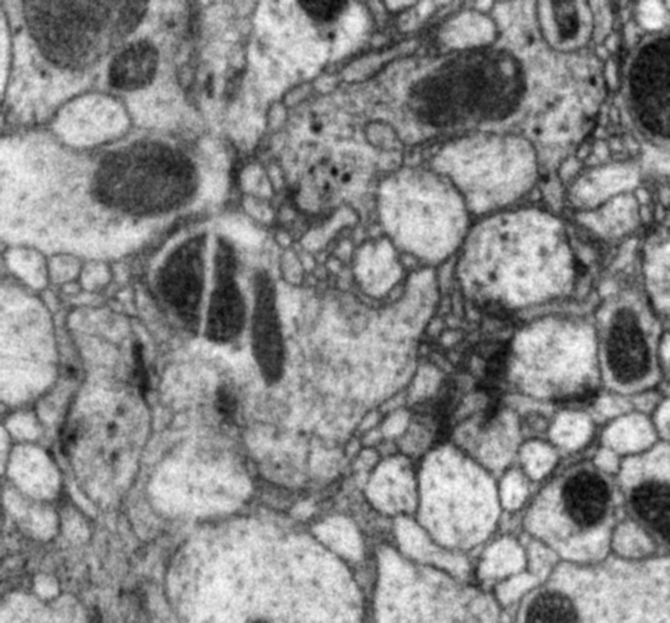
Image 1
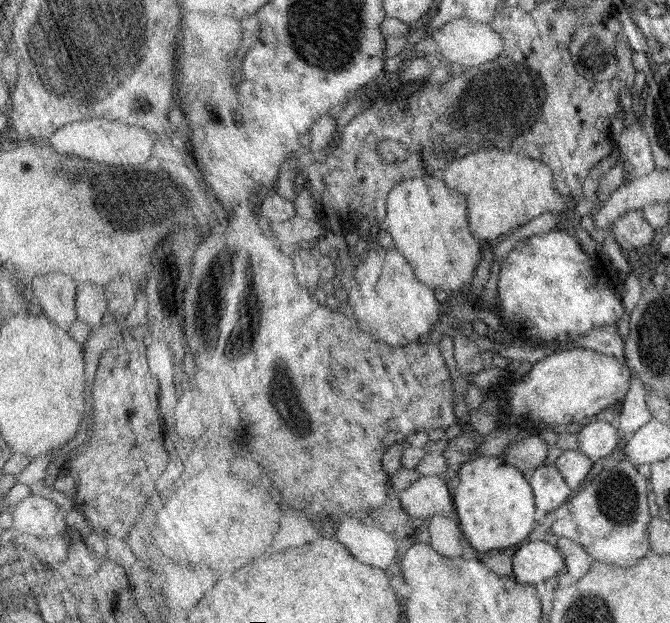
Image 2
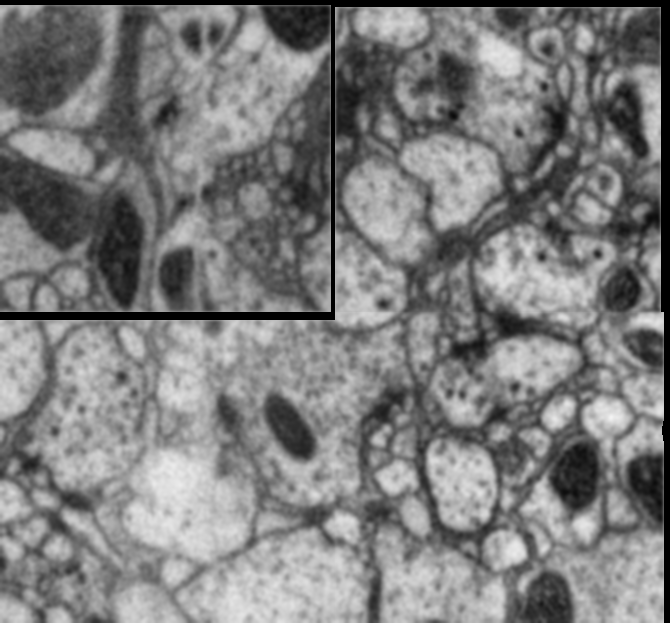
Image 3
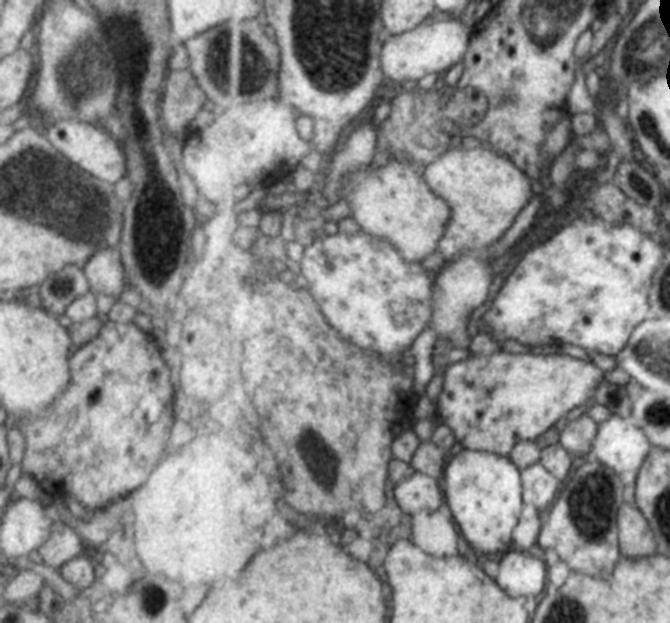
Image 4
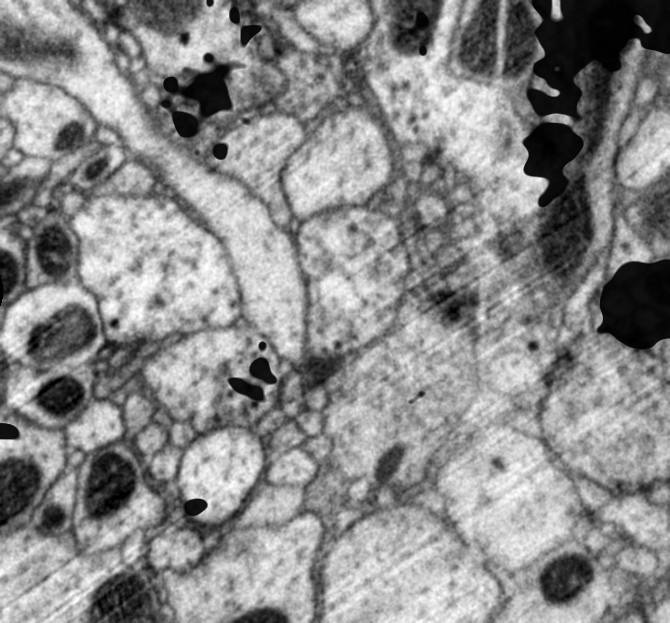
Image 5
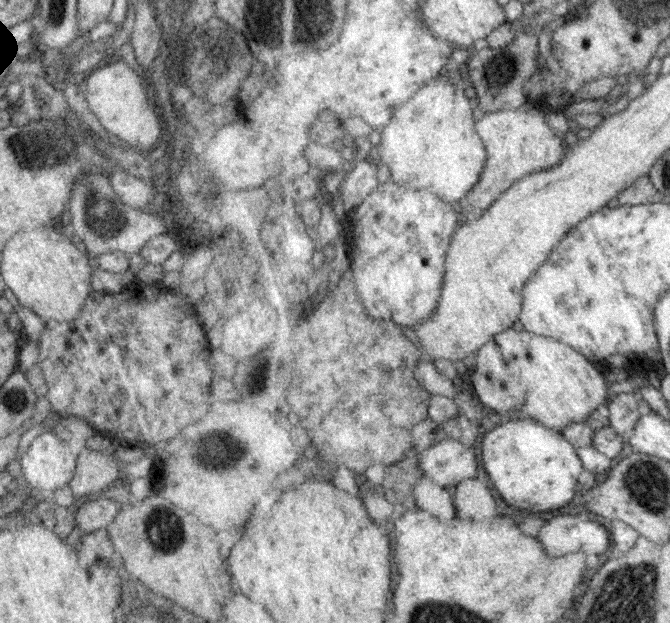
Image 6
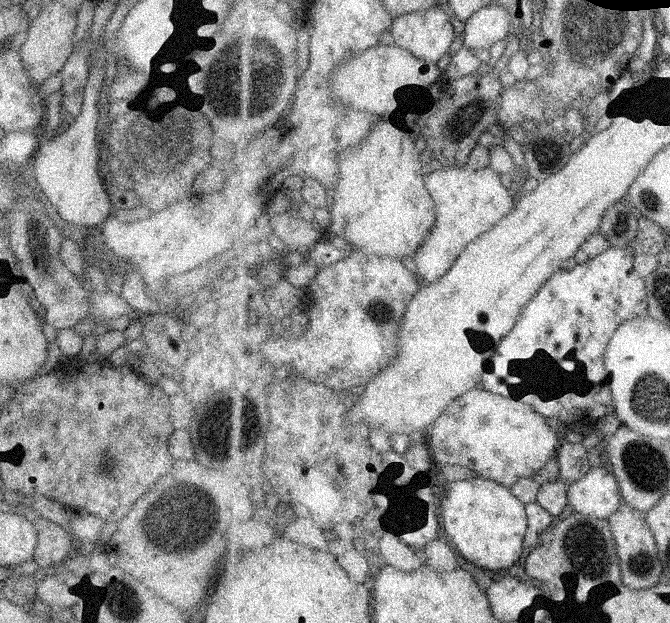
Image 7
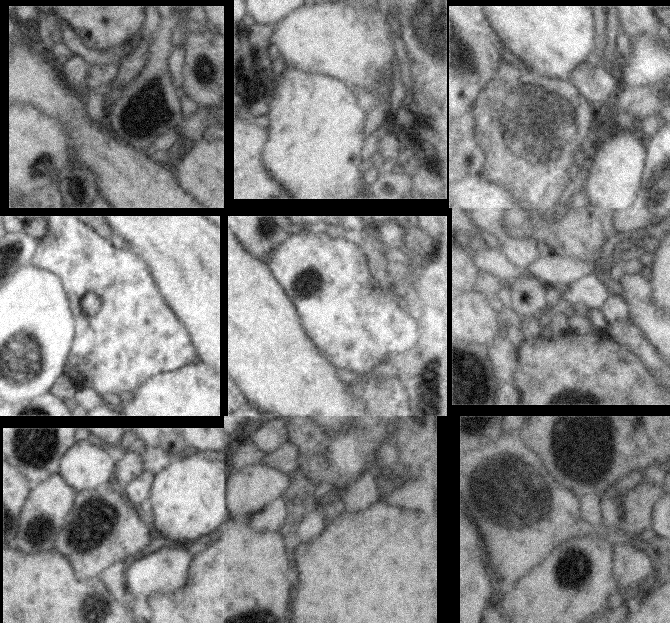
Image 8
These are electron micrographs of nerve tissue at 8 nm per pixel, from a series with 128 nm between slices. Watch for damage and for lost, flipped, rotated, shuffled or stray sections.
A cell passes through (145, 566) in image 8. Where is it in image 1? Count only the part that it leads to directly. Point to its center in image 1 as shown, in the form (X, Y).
(504, 557)

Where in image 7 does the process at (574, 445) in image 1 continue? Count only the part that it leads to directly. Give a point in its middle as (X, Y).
(575, 463)

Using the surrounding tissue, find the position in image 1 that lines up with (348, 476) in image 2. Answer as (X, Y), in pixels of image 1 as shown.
(314, 448)

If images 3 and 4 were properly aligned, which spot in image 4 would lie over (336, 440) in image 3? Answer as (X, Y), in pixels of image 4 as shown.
(364, 451)

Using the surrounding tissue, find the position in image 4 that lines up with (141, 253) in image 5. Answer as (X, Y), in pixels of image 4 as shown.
(586, 273)

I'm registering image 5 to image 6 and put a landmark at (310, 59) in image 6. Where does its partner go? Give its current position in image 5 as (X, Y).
(477, 87)

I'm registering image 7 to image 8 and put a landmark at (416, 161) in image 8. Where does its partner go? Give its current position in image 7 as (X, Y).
(277, 201)

